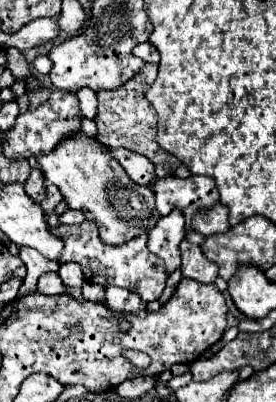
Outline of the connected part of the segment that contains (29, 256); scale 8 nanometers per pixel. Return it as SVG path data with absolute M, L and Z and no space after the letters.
M19 248L19 258L27 266L27 276L25 276L25 280L19 288L19 296L27 296L27 294L35 292L35 284L37 284L39 276L45 274L45 272L51 272L51 270L55 272L59 268L57 262L51 262L51 260L43 258L33 248Z

